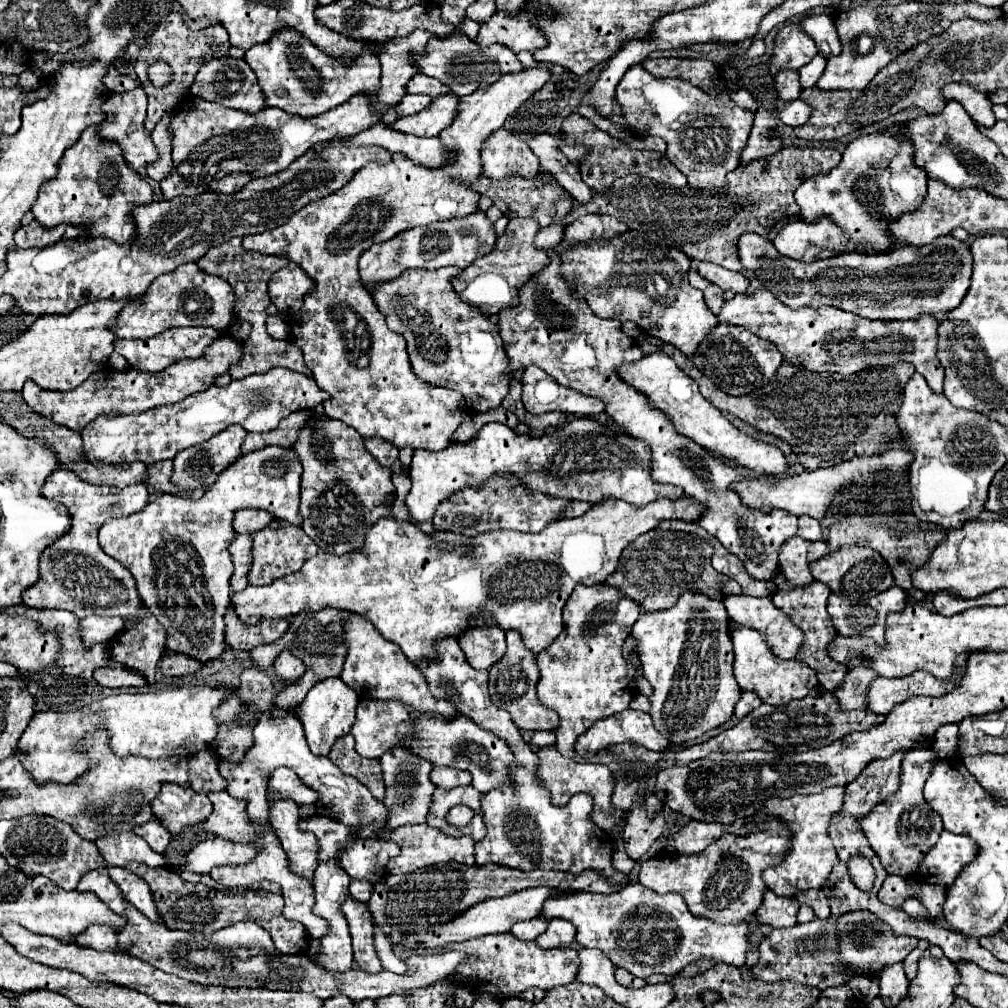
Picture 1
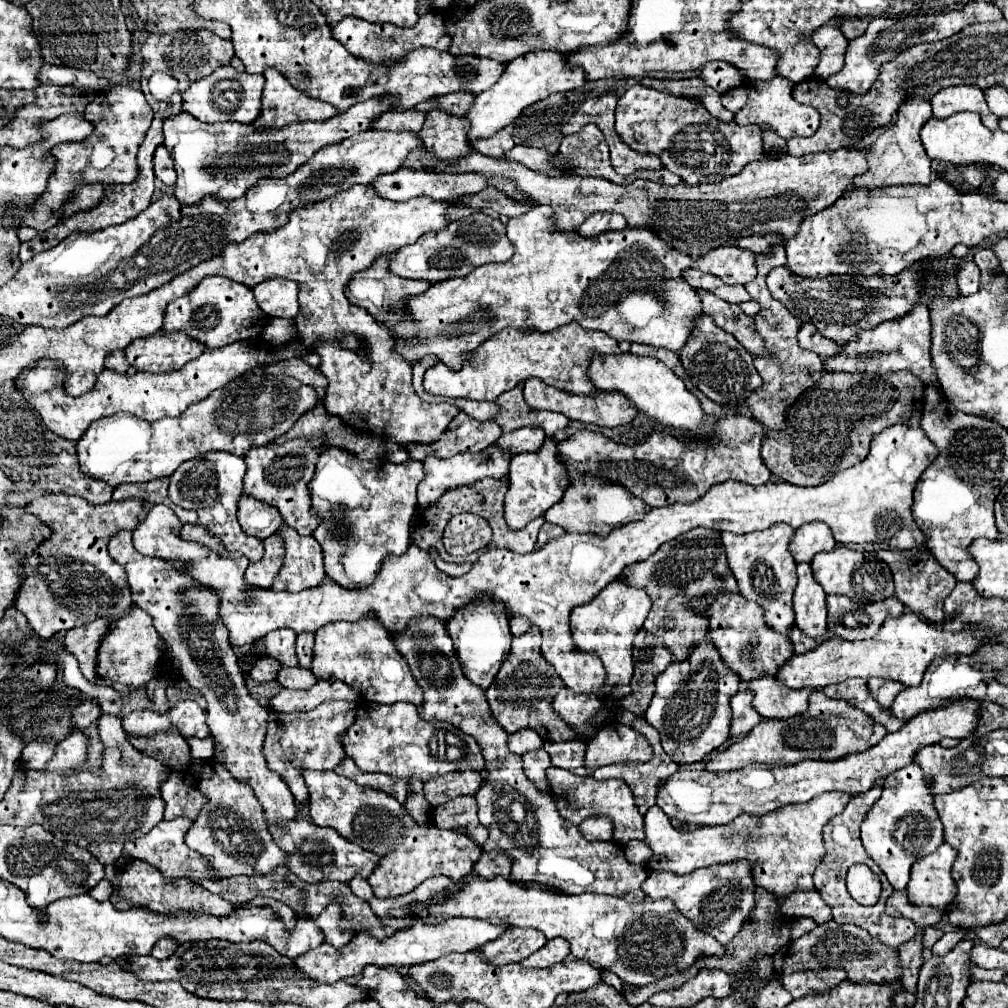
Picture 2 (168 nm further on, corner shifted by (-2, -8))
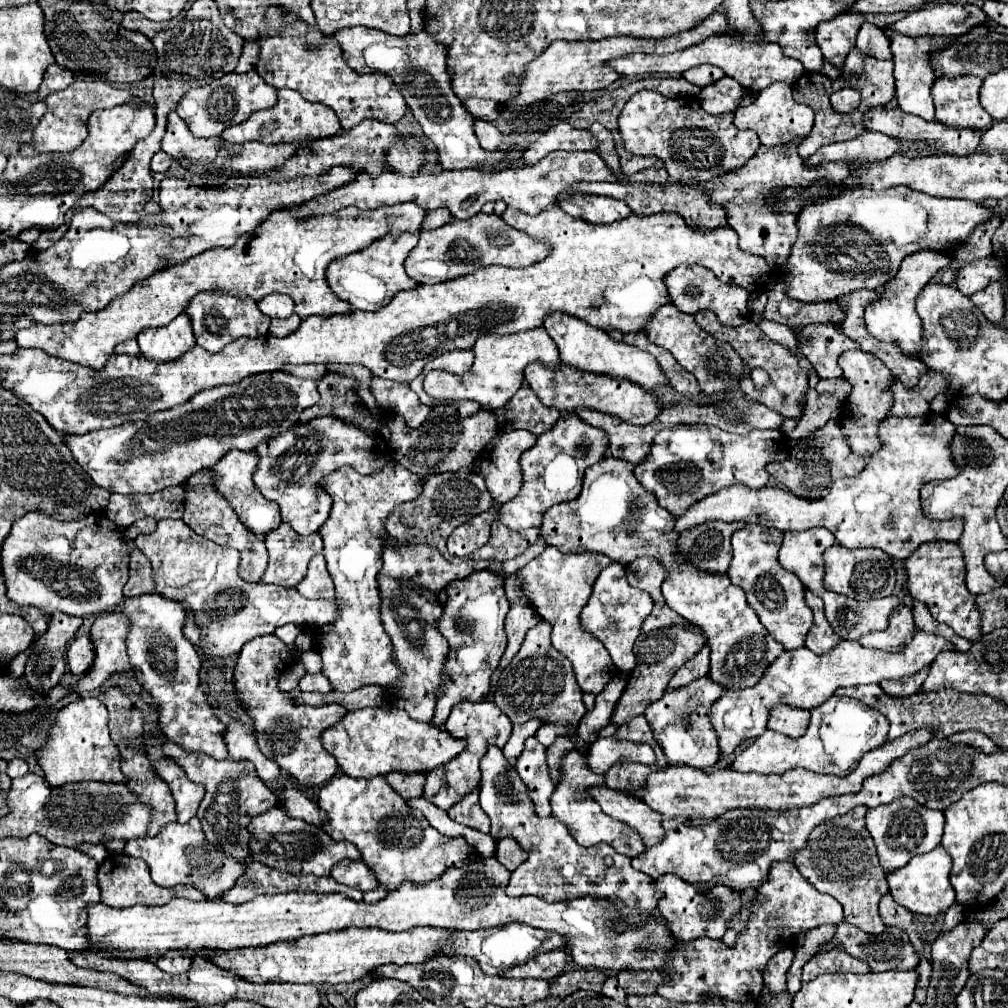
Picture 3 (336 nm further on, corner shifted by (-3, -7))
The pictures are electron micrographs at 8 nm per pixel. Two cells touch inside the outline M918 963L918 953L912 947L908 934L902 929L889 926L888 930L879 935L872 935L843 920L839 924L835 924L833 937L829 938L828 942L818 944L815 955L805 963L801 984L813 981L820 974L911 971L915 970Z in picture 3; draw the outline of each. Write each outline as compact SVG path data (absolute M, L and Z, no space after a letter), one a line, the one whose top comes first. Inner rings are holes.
M843 920L839 924L835 924L835 932L828 942L818 944L815 954L834 949L841 949L848 955L860 959L868 965L870 972L873 973L893 970L911 971L915 970L919 963L918 953L912 947L908 934L893 926L889 926L888 930L879 933L879 935L872 935Z
M834 949L811 956L811 959L804 965L801 984L813 981L820 974L868 972L870 969L866 963L848 955L841 949Z

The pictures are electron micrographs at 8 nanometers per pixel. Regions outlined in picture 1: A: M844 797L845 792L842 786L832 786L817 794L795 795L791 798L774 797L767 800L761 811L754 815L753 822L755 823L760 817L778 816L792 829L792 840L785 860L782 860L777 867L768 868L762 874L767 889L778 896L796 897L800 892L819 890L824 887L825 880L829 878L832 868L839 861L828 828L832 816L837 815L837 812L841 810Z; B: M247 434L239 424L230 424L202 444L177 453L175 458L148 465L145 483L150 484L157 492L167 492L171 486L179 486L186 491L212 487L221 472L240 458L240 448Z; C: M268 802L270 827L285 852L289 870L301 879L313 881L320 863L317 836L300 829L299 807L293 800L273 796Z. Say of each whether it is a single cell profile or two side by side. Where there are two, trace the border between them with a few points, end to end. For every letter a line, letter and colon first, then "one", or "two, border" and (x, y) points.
A: one
B: two, border (172, 459), (170, 479), (176, 485)
C: one

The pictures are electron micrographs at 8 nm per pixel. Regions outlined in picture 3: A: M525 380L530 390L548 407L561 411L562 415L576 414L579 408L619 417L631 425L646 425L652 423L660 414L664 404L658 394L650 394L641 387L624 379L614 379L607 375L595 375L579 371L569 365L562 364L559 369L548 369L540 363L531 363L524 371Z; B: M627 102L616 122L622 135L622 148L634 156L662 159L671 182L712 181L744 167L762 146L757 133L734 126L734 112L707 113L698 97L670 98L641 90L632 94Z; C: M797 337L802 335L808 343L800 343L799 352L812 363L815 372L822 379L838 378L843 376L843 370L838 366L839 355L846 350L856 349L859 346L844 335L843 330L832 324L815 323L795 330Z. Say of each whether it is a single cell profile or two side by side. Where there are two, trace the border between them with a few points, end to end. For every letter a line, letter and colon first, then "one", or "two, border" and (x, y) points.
A: one
B: one
C: one

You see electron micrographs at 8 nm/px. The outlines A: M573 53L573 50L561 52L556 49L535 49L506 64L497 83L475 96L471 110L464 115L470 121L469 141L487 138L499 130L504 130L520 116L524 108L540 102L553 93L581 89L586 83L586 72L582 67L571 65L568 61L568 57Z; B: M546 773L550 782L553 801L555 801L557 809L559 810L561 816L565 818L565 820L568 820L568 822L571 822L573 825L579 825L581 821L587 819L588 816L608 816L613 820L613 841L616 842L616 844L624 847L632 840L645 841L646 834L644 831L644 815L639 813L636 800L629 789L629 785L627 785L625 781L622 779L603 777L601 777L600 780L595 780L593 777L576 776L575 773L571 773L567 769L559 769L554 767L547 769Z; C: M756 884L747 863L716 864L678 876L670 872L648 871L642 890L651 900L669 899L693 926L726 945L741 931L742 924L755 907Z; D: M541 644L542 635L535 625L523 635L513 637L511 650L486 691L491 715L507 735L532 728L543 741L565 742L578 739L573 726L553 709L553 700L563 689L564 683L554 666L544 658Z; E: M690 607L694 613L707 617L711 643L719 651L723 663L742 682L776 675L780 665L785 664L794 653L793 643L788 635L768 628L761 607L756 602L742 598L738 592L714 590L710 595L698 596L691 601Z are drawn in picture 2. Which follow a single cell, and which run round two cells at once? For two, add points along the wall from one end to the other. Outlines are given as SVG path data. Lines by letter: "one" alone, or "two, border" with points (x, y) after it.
A: one
B: one
C: one
D: one
E: one

